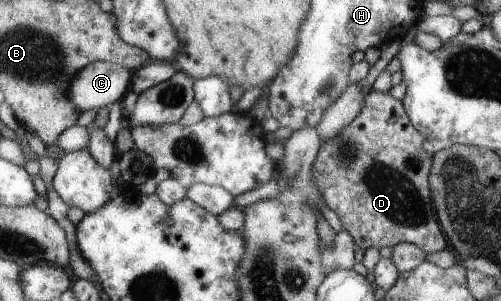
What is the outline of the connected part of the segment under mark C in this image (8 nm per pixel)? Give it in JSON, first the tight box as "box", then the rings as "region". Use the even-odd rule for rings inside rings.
{"box":[69,61,133,112],"region":[[[99,61],[91,62],[83,70],[79,70],[75,82],[71,82],[69,88],[69,100],[75,104],[79,112],[94,108],[109,107],[113,102],[122,102],[126,94],[131,90],[129,82],[132,82],[133,71],[127,70],[124,63]]]}

